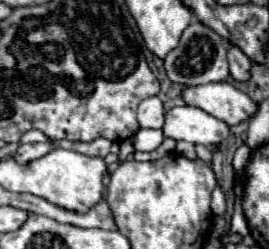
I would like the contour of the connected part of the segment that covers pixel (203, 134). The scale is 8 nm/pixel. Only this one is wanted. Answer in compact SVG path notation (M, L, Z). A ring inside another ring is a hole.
M173 107L165 115L165 125L163 125L165 137L173 139L183 139L193 145L215 145L221 143L229 137L229 125L209 113L205 113L199 107Z

